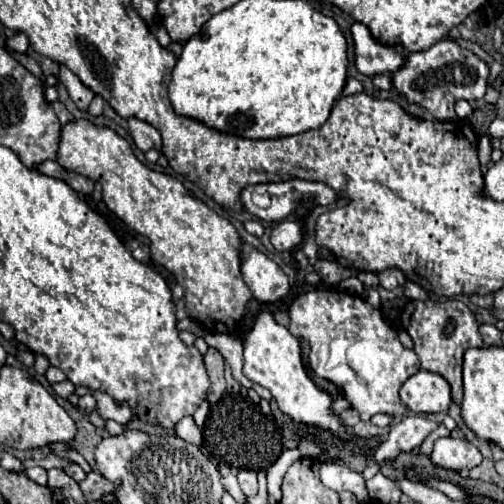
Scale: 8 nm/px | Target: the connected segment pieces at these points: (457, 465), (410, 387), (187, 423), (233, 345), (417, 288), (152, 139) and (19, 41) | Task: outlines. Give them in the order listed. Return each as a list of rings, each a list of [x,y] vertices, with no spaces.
[[[455,437],[437,439],[435,449],[431,453],[431,461],[435,465],[455,471],[461,471],[463,467],[471,469],[479,465],[481,459],[483,457],[475,445],[471,445],[467,439],[455,439]]]
[[[419,369],[401,385],[399,397],[411,413],[445,413],[451,405],[451,387],[439,373]]]
[[[183,417],[177,425],[175,425],[175,433],[189,441],[189,443],[195,443],[197,447],[201,447],[201,429],[195,425],[193,417]]]
[[[210,333],[205,336],[208,346],[216,348],[223,358],[228,361],[232,368],[232,374],[241,386],[247,389],[254,389],[258,395],[268,401],[271,401],[271,393],[264,387],[253,383],[245,375],[243,375],[243,342],[234,338],[233,335]]]
[[[405,283],[405,295],[409,297],[409,299],[421,299],[421,301],[427,301],[429,299],[429,293],[421,287],[421,285],[417,285],[417,283]]]
[[[129,117],[127,123],[129,123],[129,133],[131,133],[135,145],[141,151],[149,151],[153,147],[161,149],[161,135],[153,125],[149,125],[149,123],[145,123],[145,121],[137,119],[137,117]]]
[[[15,33],[15,35],[7,41],[7,45],[9,45],[13,51],[17,51],[17,53],[25,53],[27,47],[29,47],[29,41],[27,41],[27,37],[25,37],[23,33]]]

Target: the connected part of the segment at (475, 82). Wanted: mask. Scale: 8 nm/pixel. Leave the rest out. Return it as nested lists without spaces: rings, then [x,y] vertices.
[[[443,39],[427,51],[409,53],[403,67],[391,75],[391,81],[399,95],[403,95],[409,103],[425,107],[437,121],[455,121],[455,111],[449,111],[449,105],[459,99],[481,99],[487,89],[487,75],[487,63],[483,63],[471,51],[461,49],[455,41]]]

